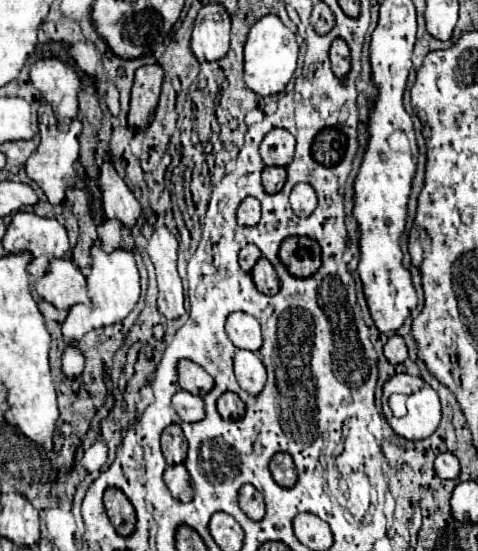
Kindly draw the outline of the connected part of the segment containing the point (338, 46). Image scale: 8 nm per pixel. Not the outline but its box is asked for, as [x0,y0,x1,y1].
[330,38,350,78]

